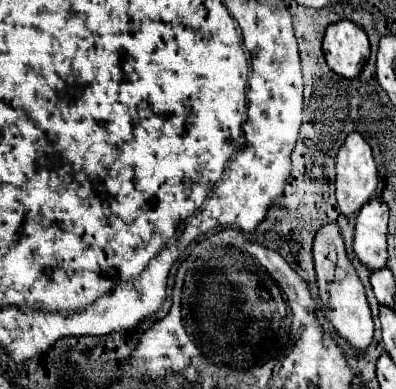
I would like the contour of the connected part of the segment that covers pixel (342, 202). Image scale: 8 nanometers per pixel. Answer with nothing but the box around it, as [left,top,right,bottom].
[337,133,379,215]

